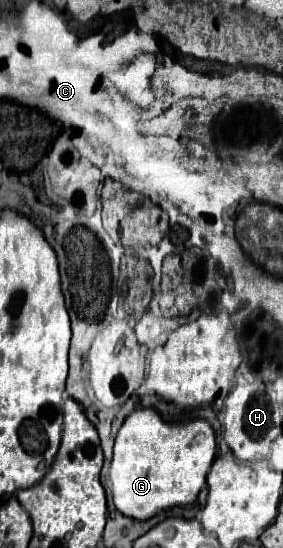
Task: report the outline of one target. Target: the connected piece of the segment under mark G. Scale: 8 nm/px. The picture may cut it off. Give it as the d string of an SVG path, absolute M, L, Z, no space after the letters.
M151 408L131 412L115 438L109 470L117 512L133 520L151 520L175 506L195 504L215 454L215 432L205 420L167 424Z

